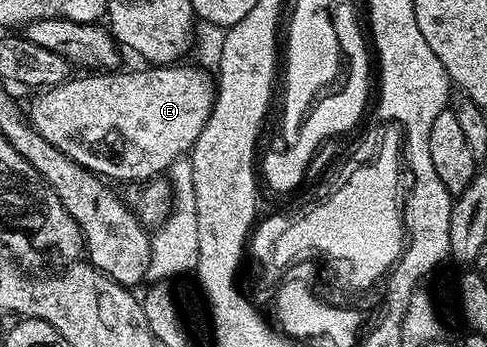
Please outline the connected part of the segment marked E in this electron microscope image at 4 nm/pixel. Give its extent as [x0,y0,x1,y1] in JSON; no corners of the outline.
[27,65,214,184]

